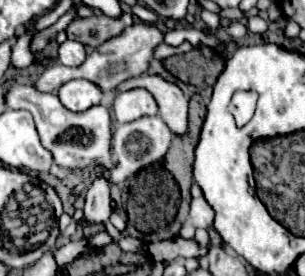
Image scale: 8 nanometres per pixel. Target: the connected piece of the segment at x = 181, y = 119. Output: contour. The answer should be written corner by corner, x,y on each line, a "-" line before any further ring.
144,75
144,77
138,77
138,79
124,81
117,89
124,92
132,89
132,87
144,87
152,93
152,97
156,99
156,103
160,107
160,117
164,119
164,123
168,125
168,129
174,135
184,135
186,133
186,127
188,127
188,99
180,91
180,87
164,81
158,75

